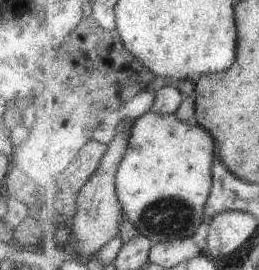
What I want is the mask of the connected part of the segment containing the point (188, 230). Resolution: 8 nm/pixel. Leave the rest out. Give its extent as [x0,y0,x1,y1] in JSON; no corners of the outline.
[116,110,218,244]

